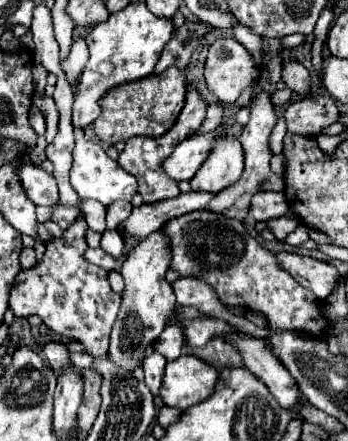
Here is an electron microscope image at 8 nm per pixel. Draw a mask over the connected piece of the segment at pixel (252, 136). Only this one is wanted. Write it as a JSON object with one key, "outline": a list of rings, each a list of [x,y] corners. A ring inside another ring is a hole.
{"outline":[[[259,80],[251,84],[251,88],[255,90],[255,96],[253,96],[253,102],[251,102],[251,116],[249,116],[249,122],[245,124],[243,132],[241,132],[241,144],[243,144],[243,152],[245,152],[245,170],[241,174],[241,178],[231,184],[227,190],[219,192],[207,206],[207,210],[213,210],[213,212],[221,212],[225,216],[231,216],[231,218],[237,218],[237,220],[245,220],[247,212],[249,212],[249,206],[251,206],[251,198],[261,192],[261,190],[273,190],[273,192],[279,192],[283,190],[283,178],[279,178],[277,174],[273,174],[269,170],[269,160],[271,160],[271,148],[269,148],[269,136],[277,124],[277,112],[275,112],[275,106],[271,102],[271,94],[267,94],[265,90],[257,92],[259,88]]]}

